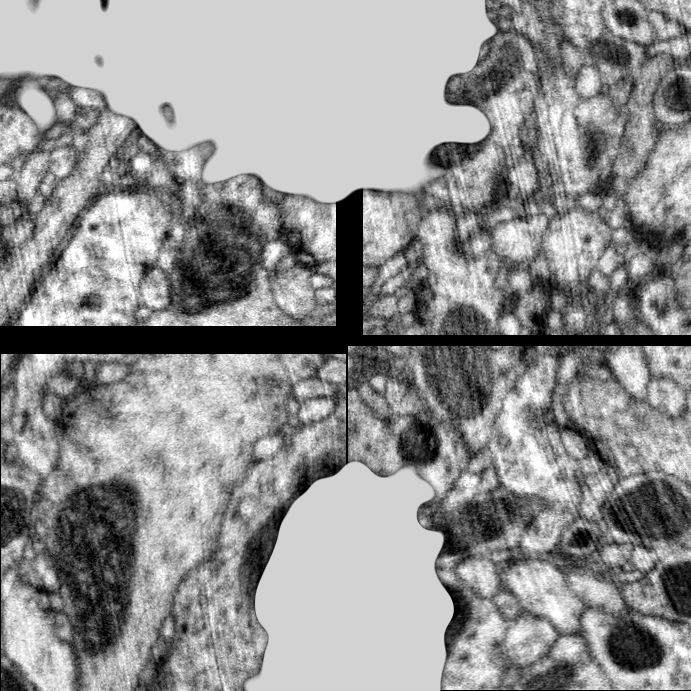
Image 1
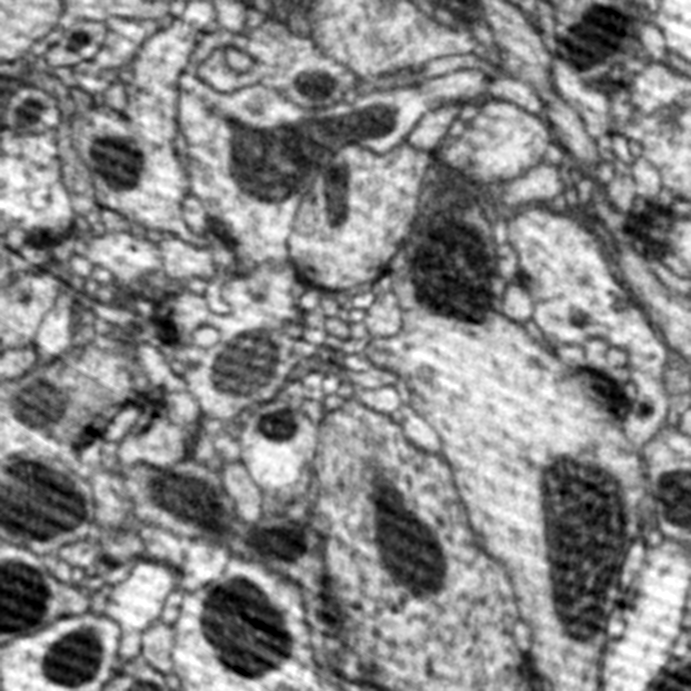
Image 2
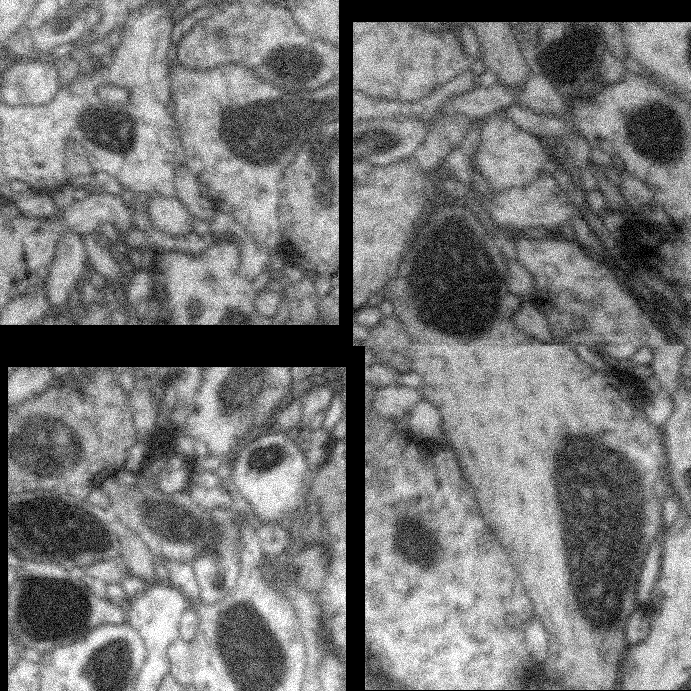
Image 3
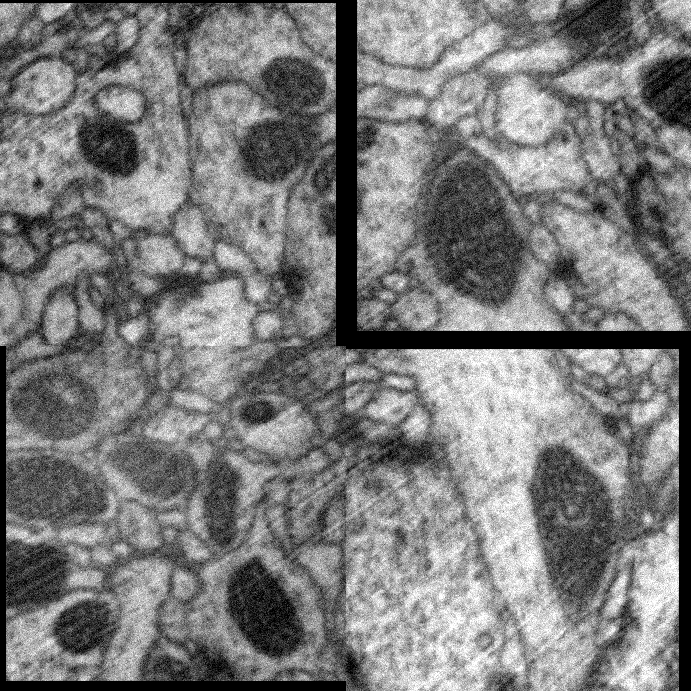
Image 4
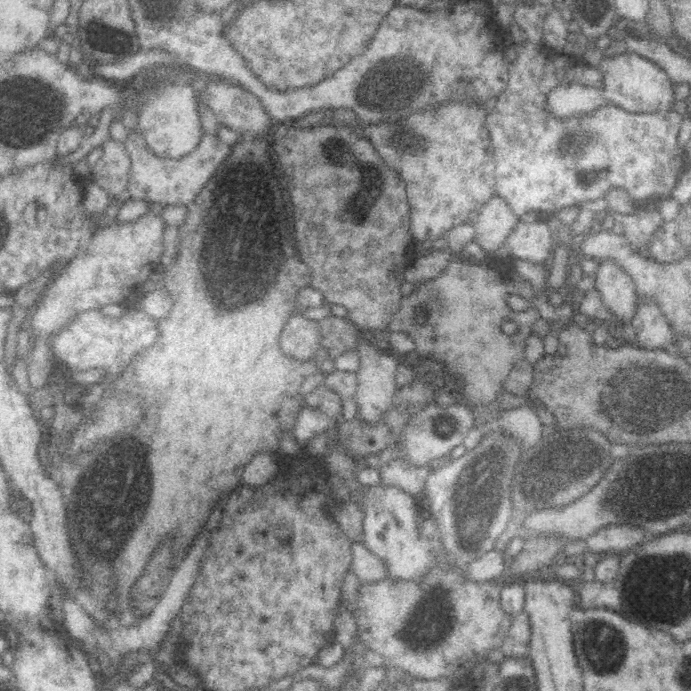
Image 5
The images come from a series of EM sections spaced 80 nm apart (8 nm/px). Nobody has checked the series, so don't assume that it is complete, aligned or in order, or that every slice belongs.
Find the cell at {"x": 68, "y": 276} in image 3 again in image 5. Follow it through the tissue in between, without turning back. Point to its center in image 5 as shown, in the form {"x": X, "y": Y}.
{"x": 616, "y": 289}

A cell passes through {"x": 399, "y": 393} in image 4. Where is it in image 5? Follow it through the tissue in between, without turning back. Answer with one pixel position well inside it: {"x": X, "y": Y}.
{"x": 310, "y": 423}

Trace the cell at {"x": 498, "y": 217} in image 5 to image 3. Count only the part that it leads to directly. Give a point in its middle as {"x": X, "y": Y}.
{"x": 187, "y": 186}

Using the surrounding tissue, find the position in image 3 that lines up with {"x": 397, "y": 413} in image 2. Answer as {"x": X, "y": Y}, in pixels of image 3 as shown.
{"x": 411, "y": 411}

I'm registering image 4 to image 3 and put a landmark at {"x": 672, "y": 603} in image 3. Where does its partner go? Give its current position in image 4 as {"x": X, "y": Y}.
{"x": 650, "y": 608}

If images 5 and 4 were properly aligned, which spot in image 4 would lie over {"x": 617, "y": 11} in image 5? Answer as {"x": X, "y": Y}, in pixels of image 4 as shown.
{"x": 69, "y": 11}

